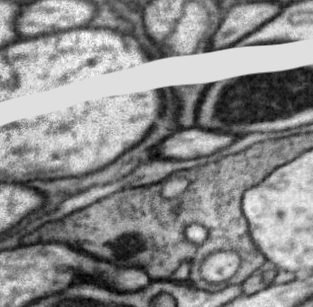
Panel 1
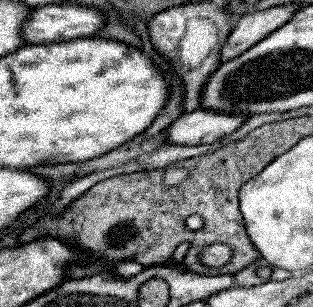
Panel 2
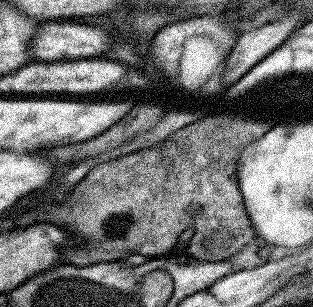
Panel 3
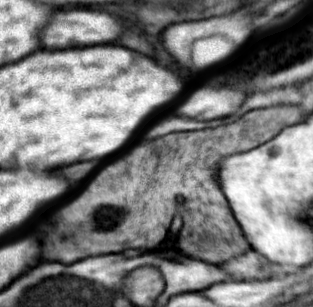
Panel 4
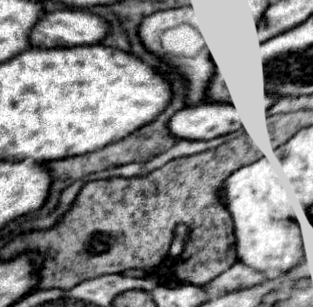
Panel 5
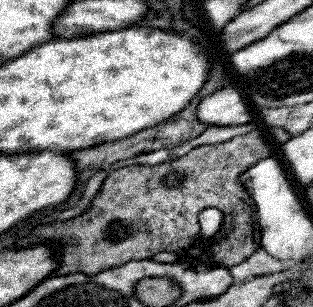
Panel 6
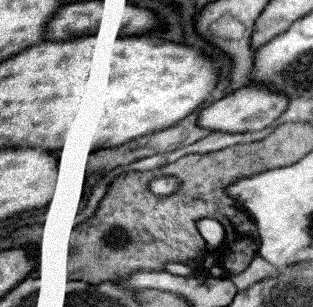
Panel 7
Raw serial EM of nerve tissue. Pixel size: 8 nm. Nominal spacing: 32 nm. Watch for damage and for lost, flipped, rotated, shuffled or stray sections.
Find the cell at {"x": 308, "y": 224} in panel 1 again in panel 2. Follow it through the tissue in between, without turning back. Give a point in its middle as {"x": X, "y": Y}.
{"x": 285, "y": 210}

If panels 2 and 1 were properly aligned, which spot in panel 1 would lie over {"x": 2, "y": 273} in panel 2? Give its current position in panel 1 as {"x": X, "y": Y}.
{"x": 1, "y": 273}

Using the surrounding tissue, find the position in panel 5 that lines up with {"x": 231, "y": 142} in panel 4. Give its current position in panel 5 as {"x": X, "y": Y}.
{"x": 236, "y": 158}

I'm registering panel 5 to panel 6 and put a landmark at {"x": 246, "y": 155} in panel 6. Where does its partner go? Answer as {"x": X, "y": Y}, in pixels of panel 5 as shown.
{"x": 219, "y": 165}

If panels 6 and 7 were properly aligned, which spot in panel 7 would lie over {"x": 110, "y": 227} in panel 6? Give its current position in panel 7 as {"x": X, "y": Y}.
{"x": 112, "y": 234}

